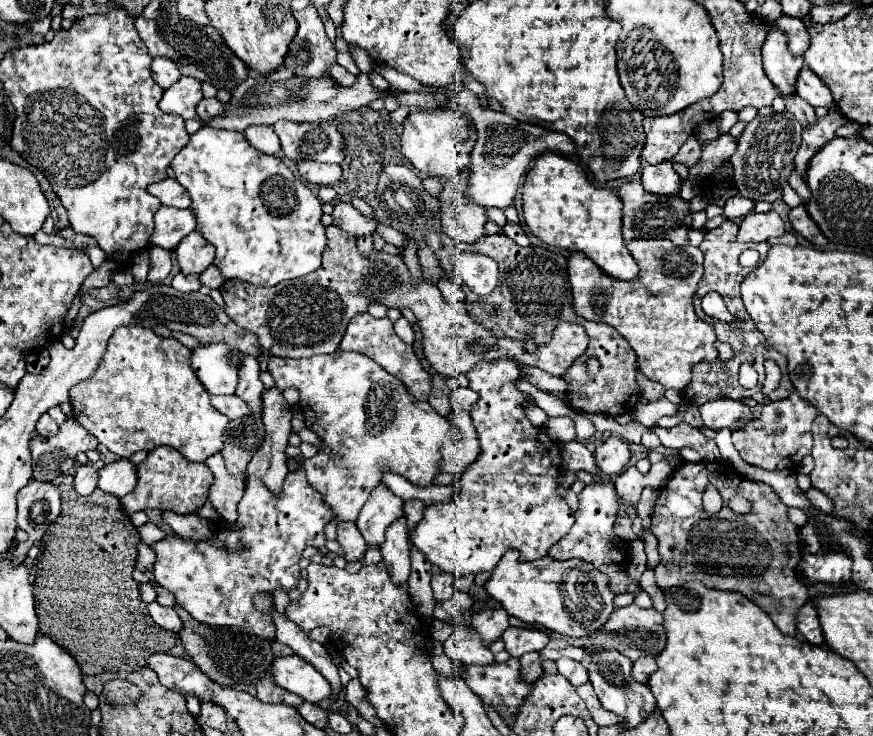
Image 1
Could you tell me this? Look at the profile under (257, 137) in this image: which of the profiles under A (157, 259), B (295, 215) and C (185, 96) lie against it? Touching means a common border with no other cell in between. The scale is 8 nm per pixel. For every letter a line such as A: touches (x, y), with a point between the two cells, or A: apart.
A: apart
B: touches (256, 147)
C: apart

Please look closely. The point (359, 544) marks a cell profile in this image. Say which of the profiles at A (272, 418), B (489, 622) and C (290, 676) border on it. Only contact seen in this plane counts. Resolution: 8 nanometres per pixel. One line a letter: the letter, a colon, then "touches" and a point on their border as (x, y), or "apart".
A: apart
B: apart
C: apart

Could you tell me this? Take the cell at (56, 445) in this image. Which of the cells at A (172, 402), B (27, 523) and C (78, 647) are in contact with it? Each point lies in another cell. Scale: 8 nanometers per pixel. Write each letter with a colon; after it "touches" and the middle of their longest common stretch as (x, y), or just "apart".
A: touches (86, 428)
B: touches (42, 480)
C: touches (59, 475)

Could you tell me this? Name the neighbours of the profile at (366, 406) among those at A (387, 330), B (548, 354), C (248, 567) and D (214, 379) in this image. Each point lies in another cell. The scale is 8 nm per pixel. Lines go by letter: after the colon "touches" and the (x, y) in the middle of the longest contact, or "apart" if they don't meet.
A: touches (386, 371)
B: touches (305, 357)
C: touches (318, 491)
D: apart

